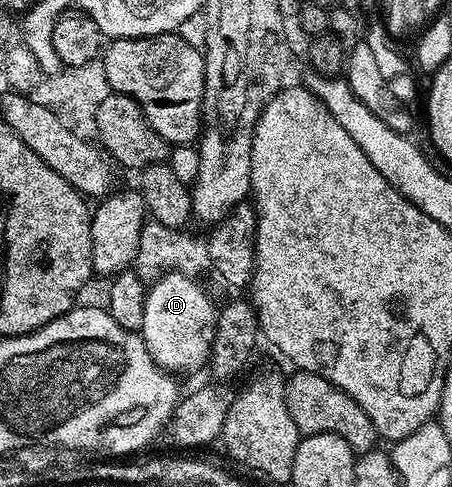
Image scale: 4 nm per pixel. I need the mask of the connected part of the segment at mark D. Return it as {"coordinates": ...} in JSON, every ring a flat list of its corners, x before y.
{"coordinates":[[170,269,146,292,142,340,156,365,164,371,194,371,207,366,212,349,214,330,217,327,219,308,201,287,199,280,181,269]]}

